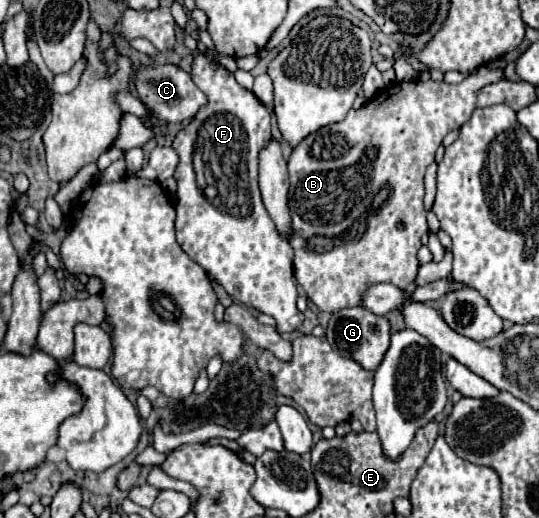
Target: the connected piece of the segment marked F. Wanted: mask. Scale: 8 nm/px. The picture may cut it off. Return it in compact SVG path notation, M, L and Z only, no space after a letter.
M196 53L192 65L192 81L206 93L208 105L198 111L198 115L184 127L172 147L180 157L176 167L178 183L178 207L176 207L176 239L180 247L196 261L206 273L218 281L232 299L254 307L276 319L278 333L298 331L304 321L304 313L298 311L296 299L296 279L292 269L292 247L288 241L276 233L276 225L264 209L260 189L258 189L258 151L270 141L270 113L254 97L254 93L240 87L234 75L224 67L210 67L212 53Z

